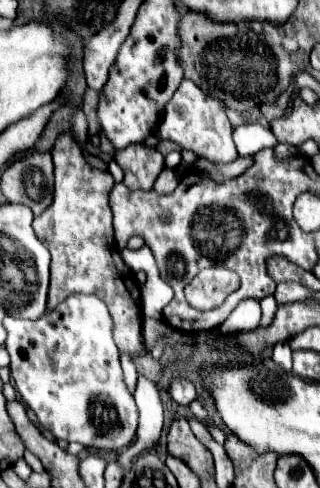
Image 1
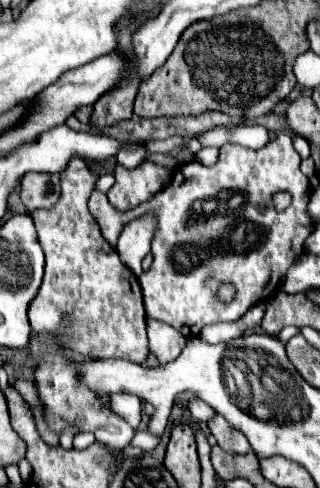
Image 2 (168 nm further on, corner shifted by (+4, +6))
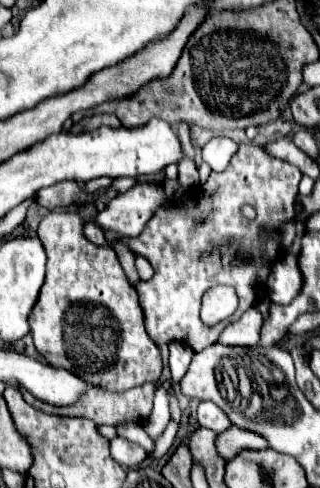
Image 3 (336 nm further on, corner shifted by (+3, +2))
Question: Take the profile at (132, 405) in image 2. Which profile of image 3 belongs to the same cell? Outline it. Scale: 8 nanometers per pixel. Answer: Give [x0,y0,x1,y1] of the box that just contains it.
[117,422,155,454]

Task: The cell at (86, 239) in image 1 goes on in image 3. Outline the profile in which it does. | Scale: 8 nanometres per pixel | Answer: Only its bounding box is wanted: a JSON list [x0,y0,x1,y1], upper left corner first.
[29,212,163,392]

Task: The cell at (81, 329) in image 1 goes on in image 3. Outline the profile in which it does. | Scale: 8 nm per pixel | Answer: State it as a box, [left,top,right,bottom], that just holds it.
[111,438,147,470]

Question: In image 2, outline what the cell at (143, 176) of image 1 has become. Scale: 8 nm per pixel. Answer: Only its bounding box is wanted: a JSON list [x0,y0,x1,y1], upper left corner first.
[108,160,172,210]

